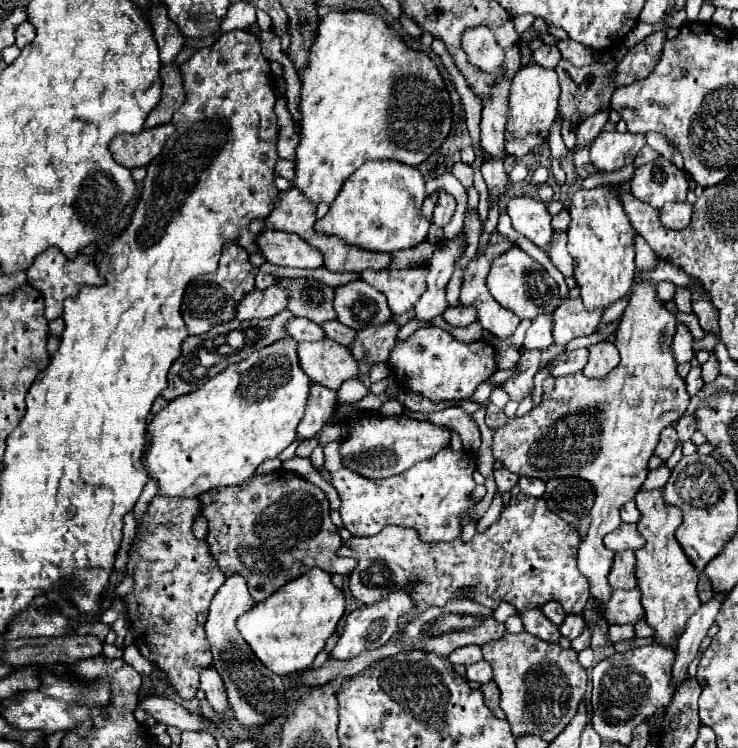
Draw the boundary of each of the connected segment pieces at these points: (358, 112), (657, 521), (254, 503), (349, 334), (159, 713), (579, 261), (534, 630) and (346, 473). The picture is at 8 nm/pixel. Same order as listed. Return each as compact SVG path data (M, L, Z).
M334 9L330 11L326 17L320 19L320 29L318 29L318 37L310 49L310 63L300 69L300 81L302 81L302 103L300 103L300 113L302 113L302 121L300 121L300 145L296 149L296 179L294 179L294 187L302 189L306 193L306 197L312 203L332 203L336 199L336 195L340 193L344 181L366 161L374 161L374 159L394 159L406 165L420 165L424 163L450 135L452 129L452 103L450 103L450 93L444 85L444 79L438 71L438 65L422 51L414 51L410 49L402 37L376 13L364 11L364 9Z
M640 491L636 495L636 507L640 511L638 531L646 539L646 545L636 551L634 575L638 589L642 591L642 607L646 611L646 621L656 631L656 643L676 647L678 635L682 633L690 615L700 607L696 593L698 571L684 555L674 533L682 523L682 511L674 505L668 505L662 497L662 491Z
M278 469L268 475L254 473L254 477L246 481L246 485L210 489L210 493L204 493L200 497L200 505L202 505L202 515L208 519L208 539L206 541L222 573L226 577L234 573L246 577L250 595L254 597L256 603L264 601L274 591L278 591L282 585L298 579L312 567L320 567L328 571L330 575L334 573L348 575L356 567L354 559L344 559L336 555L336 551L342 547L342 537L338 535L338 529L330 521L330 507L328 507L326 495L314 483L306 481L304 477L292 471Z
M328 321L322 327L324 327L324 333L326 333L328 339L334 339L336 343L340 343L344 347L352 345L354 339L356 339L356 331L346 327L346 325L342 325L342 323L338 323L338 321Z
M140 697L138 705L152 715L158 723L164 725L174 725L178 729L190 729L190 731L204 731L206 723L200 715L192 715L190 711L186 711L184 707L180 707L178 703L166 699L166 697Z
M600 185L594 189L580 189L572 197L570 205L570 229L568 229L568 251L574 257L574 277L580 287L580 297L584 301L586 309L606 309L620 297L628 293L628 289L634 285L636 277L636 265L634 265L634 237L636 231L630 225L630 219L626 217L626 211L622 209L622 201L618 201L618 189L620 185Z
M528 609L528 611L522 611L522 623L524 623L524 629L542 639L542 641L550 641L550 643L558 643L560 639L560 631L554 623L550 623L544 613L540 609Z
M338 441L324 447L324 467L332 473L332 485L336 487L342 507L340 515L344 527L354 537L368 537L379 533L387 525L416 529L420 539L430 541L452 541L460 537L462 515L474 505L470 495L476 487L472 473L476 471L476 459L470 453L454 451L444 447L434 457L410 467L406 473L390 479L366 479L346 469L338 455Z

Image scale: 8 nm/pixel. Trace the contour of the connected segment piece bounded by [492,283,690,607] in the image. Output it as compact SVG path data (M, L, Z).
M642 283L634 287L634 295L630 299L628 309L622 315L622 323L616 333L616 347L622 357L616 369L612 369L602 379L588 379L582 375L582 371L558 377L554 391L544 397L540 407L532 409L520 419L510 417L504 427L494 431L494 441L492 441L494 459L502 461L504 467L516 475L528 475L548 481L552 477L558 477L558 473L566 473L566 475L580 475L592 485L596 499L590 509L592 517L590 529L578 547L578 569L590 585L594 607L602 605L602 601L608 601L612 593L612 587L608 583L608 573L614 561L614 553L604 547L602 537L614 531L622 523L620 507L630 499L634 499L634 495L640 491L648 475L648 459L654 455L660 431L668 425L674 425L684 415L690 403L686 383L678 377L676 373L678 363L674 361L674 355L670 351L672 337L676 333L676 315L664 309L662 301L656 297L654 287L656 283Z

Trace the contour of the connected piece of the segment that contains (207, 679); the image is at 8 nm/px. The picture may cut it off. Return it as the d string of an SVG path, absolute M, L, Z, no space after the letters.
M212 667L202 671L202 675L200 675L200 689L206 693L206 699L208 699L210 707L216 713L226 713L226 709L228 709L226 689L224 689L224 683L222 683L220 675Z

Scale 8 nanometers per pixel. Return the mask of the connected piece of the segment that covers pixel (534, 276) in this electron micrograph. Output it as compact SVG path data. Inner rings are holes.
M518 245L494 259L490 273L486 277L486 285L488 291L496 297L496 301L500 301L520 319L536 319L536 315L540 313L552 313L562 303L556 281L536 259L526 255Z

